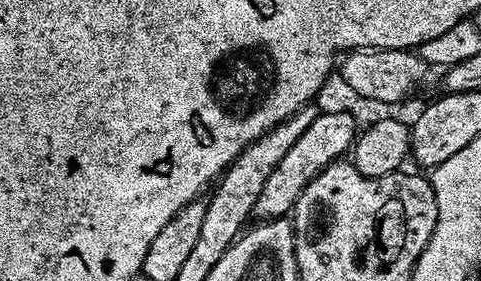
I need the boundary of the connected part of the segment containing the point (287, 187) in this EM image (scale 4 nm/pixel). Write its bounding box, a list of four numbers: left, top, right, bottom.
[252,110,358,220]

